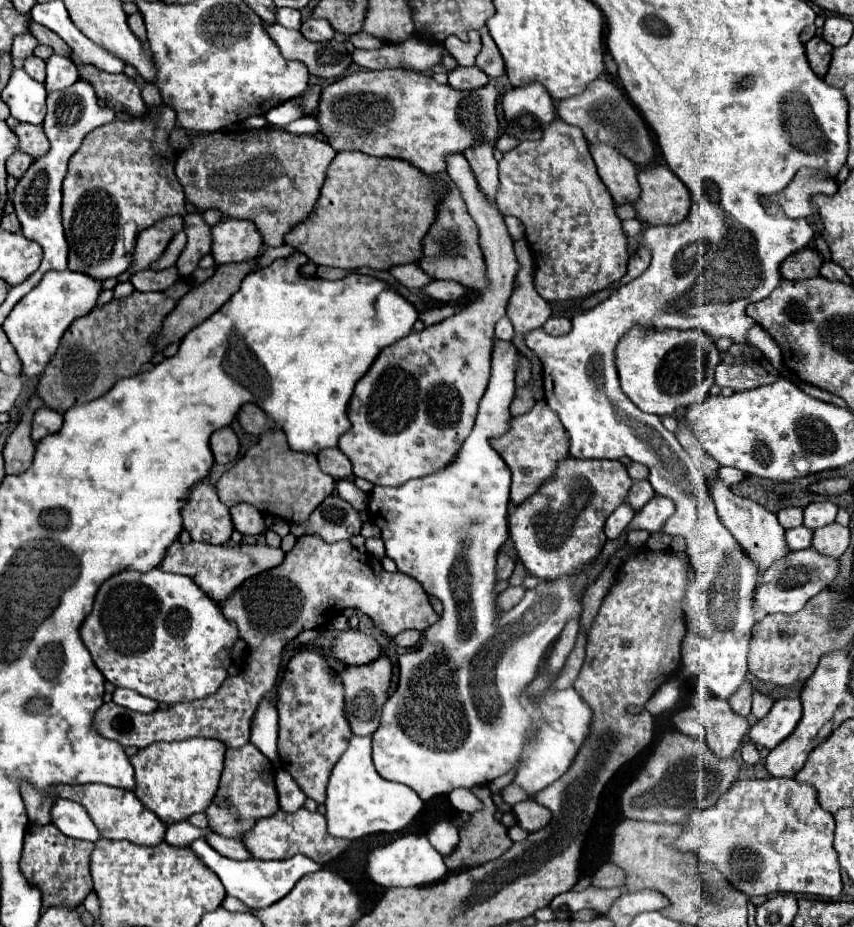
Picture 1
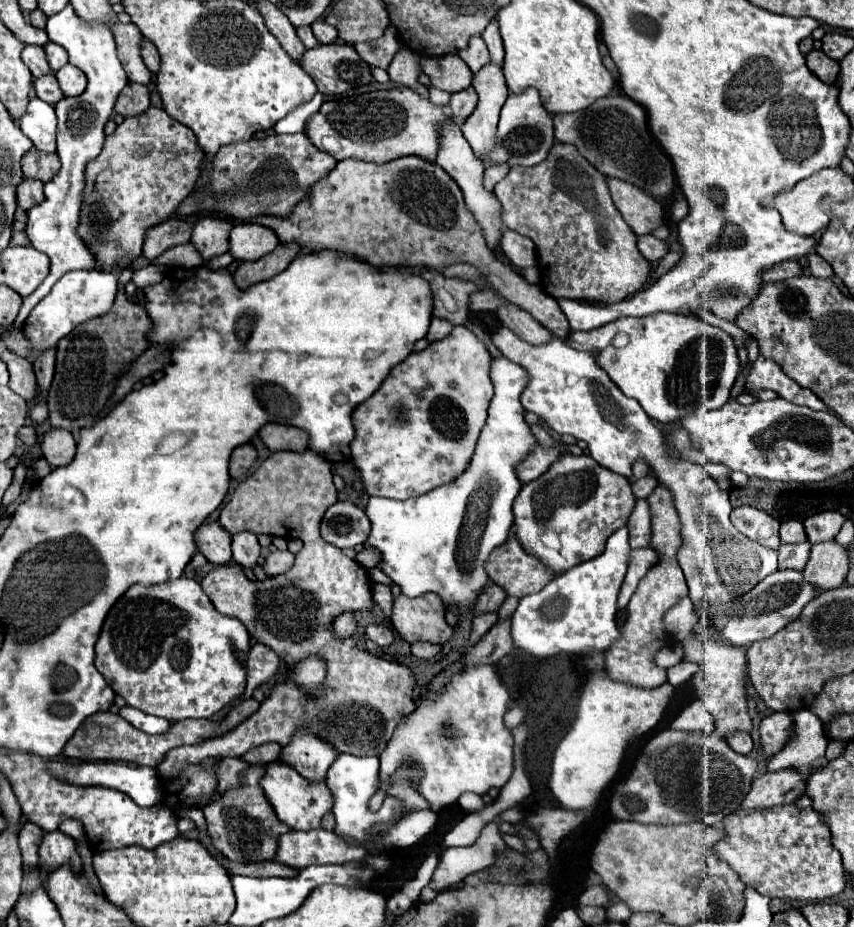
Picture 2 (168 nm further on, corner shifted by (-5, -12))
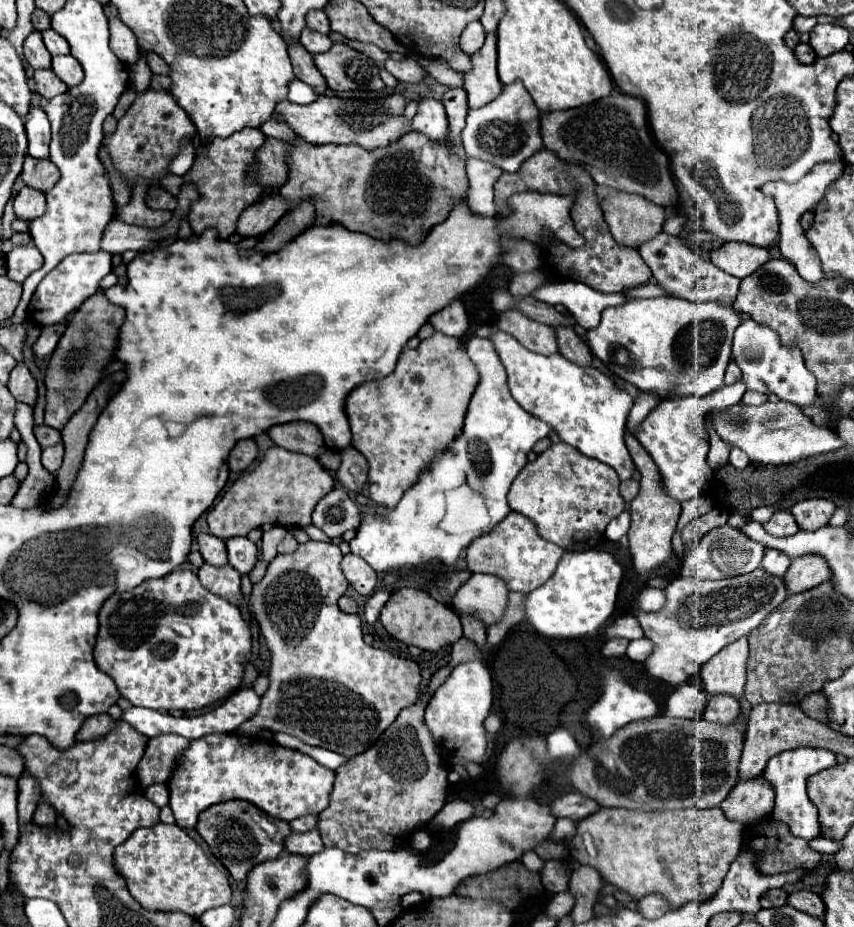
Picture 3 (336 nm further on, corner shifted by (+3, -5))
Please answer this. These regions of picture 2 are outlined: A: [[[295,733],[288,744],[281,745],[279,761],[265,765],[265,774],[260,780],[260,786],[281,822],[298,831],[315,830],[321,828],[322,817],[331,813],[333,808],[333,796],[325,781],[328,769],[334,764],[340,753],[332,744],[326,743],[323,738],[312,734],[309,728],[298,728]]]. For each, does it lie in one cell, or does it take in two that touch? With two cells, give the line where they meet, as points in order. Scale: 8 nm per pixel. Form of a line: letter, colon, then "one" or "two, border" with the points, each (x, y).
A: two, border (278, 761), (288, 763), (305, 779), (311, 782), (324, 783)

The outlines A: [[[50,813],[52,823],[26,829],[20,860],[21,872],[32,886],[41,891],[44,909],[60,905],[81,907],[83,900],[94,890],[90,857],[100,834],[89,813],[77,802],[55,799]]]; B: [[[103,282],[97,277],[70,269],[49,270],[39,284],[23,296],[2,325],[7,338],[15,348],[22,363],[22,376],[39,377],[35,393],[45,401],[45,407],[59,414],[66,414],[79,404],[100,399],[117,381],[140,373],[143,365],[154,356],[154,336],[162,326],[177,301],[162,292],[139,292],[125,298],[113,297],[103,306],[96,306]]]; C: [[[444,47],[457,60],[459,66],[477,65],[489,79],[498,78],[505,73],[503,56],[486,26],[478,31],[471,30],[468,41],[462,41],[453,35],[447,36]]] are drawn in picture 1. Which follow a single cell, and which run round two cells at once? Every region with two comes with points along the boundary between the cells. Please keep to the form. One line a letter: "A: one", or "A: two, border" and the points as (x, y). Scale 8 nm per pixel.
A: two, border (52, 823), (69, 837), (93, 842)
B: two, border (94, 307), (65, 329), (39, 377)
C: two, border (478, 30), (481, 47), (475, 58), (476, 64)

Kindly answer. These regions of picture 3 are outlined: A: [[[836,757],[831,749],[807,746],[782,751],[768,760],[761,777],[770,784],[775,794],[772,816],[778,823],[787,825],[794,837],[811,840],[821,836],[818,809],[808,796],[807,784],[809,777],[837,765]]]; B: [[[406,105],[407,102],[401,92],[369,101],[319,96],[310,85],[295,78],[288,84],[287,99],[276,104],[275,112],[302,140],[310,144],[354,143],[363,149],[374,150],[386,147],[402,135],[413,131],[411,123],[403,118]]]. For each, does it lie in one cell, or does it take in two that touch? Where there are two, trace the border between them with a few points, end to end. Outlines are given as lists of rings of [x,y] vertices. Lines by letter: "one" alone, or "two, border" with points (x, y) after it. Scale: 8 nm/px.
A: one
B: two, border (318, 95), (307, 104), (294, 102), (287, 97)

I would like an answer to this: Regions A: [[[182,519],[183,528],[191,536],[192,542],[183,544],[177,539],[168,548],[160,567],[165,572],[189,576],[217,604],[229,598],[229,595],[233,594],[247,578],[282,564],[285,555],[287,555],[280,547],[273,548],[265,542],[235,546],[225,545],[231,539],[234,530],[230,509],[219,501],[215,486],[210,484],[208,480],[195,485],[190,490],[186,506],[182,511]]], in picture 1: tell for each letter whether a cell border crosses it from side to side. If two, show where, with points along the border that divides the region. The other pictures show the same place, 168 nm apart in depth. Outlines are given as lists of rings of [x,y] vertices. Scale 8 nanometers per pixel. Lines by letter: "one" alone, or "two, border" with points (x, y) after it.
A: two, border (192, 541), (205, 541), (216, 545), (224, 545)

